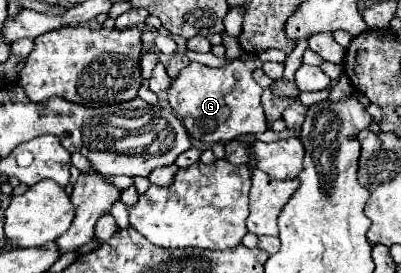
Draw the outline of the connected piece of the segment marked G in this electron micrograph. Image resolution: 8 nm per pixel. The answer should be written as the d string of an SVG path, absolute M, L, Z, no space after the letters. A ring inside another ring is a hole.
M234 60L222 68L190 62L168 90L168 102L178 114L188 134L200 142L230 142L238 136L266 132L266 116L260 104L262 88L254 82L254 60Z

